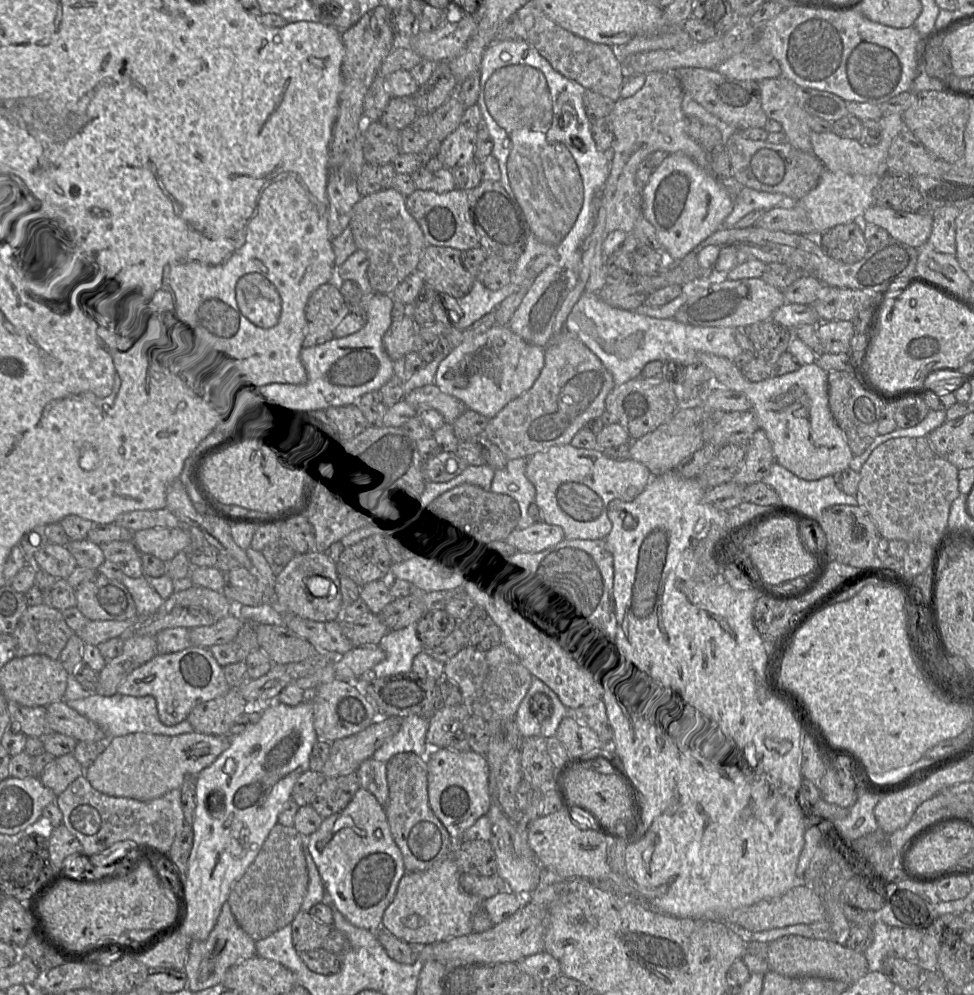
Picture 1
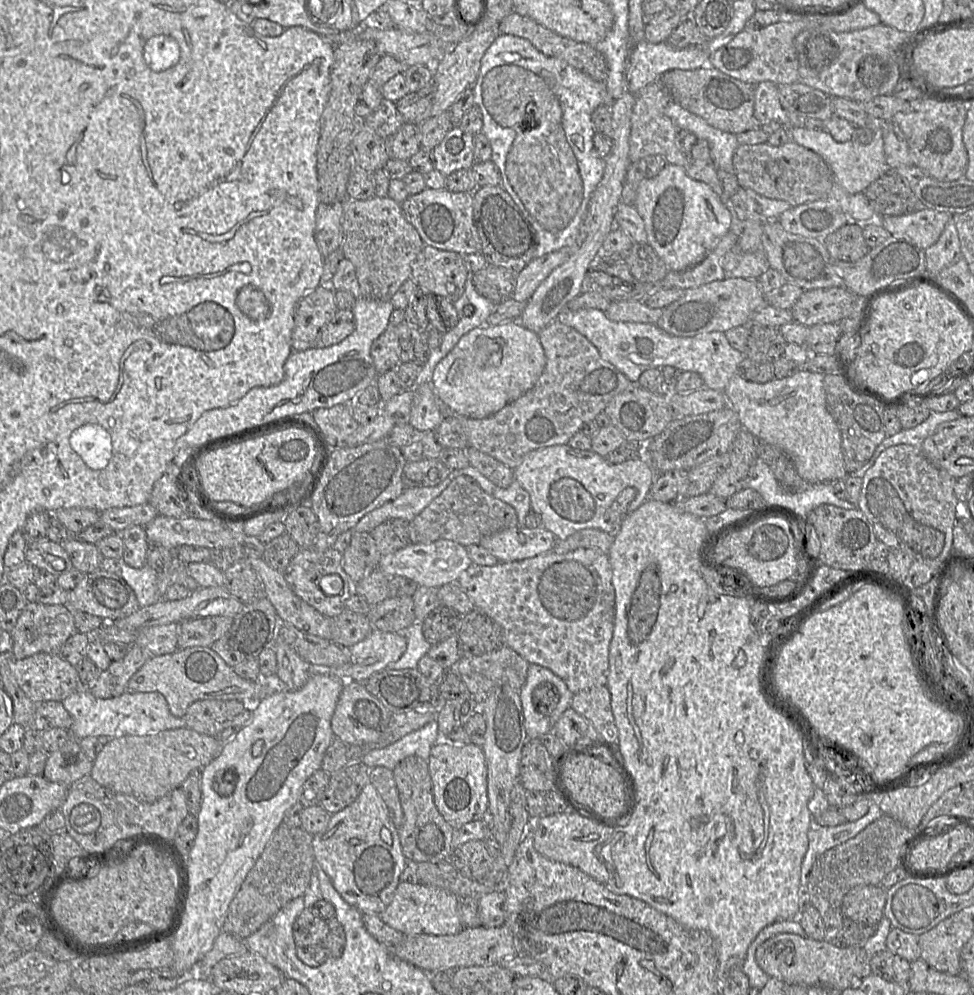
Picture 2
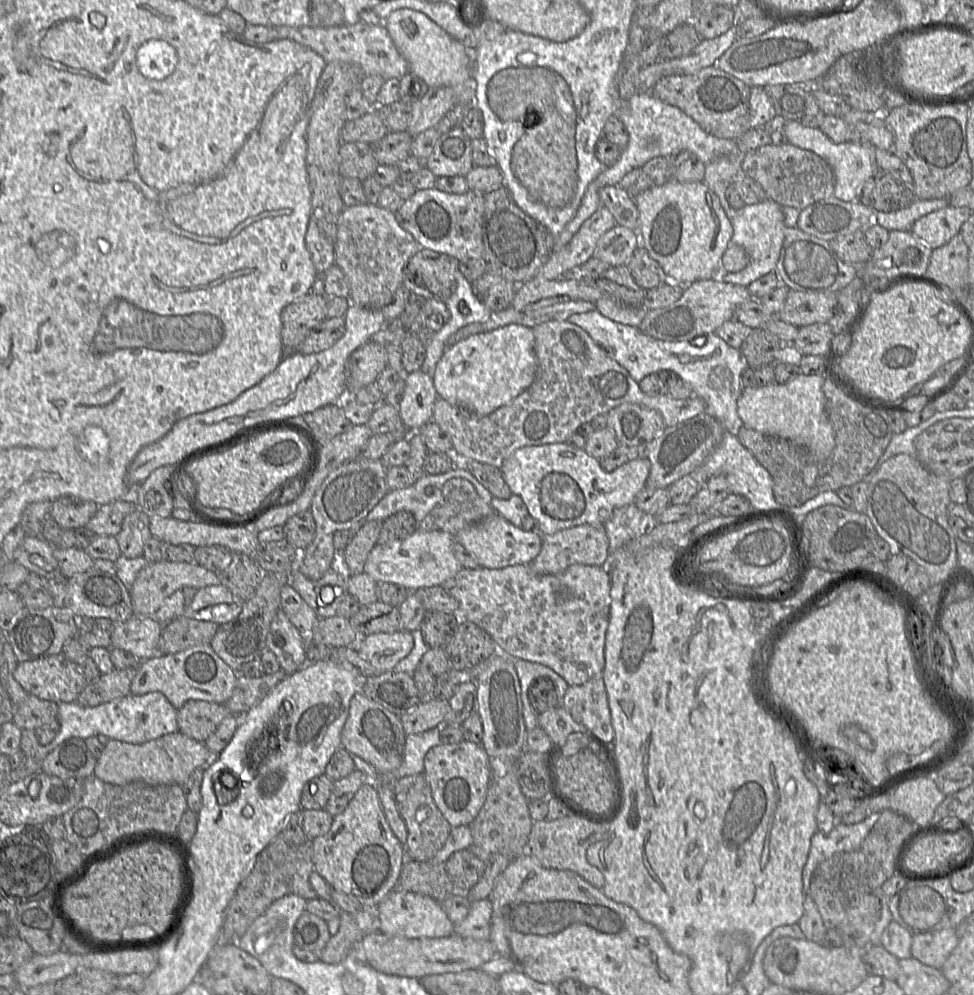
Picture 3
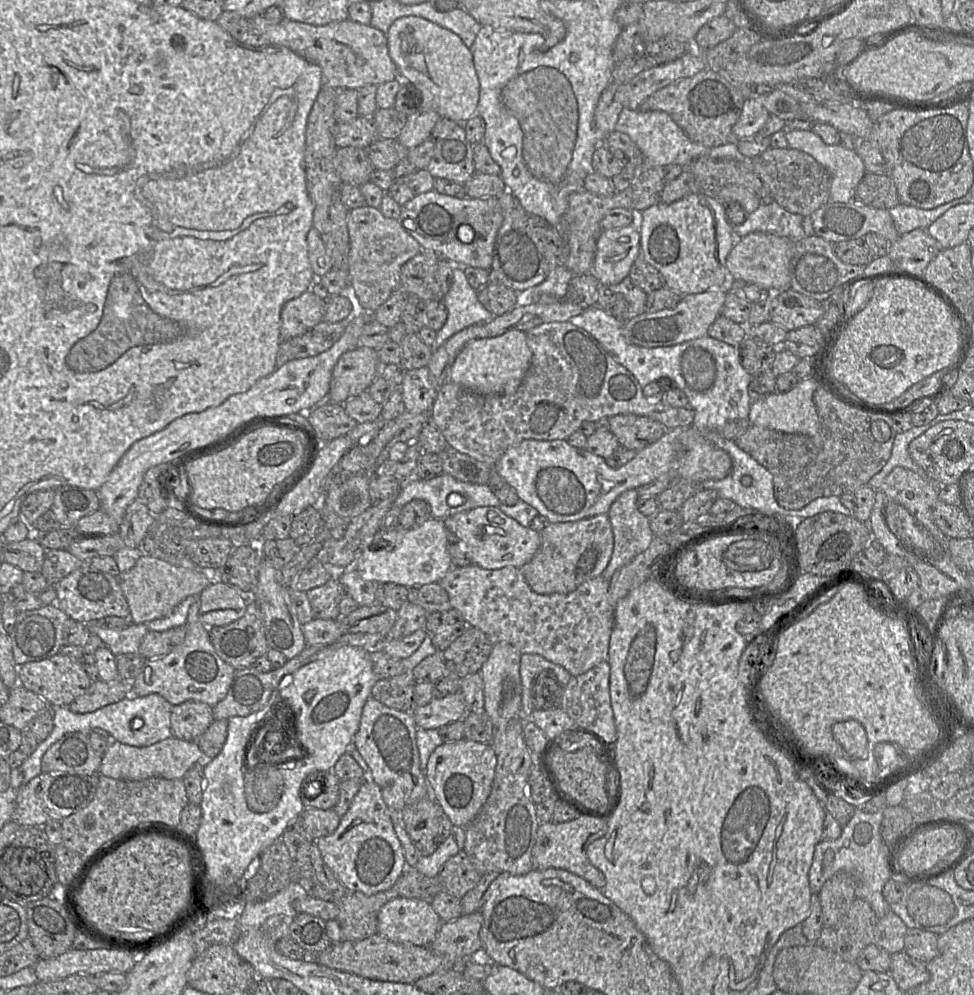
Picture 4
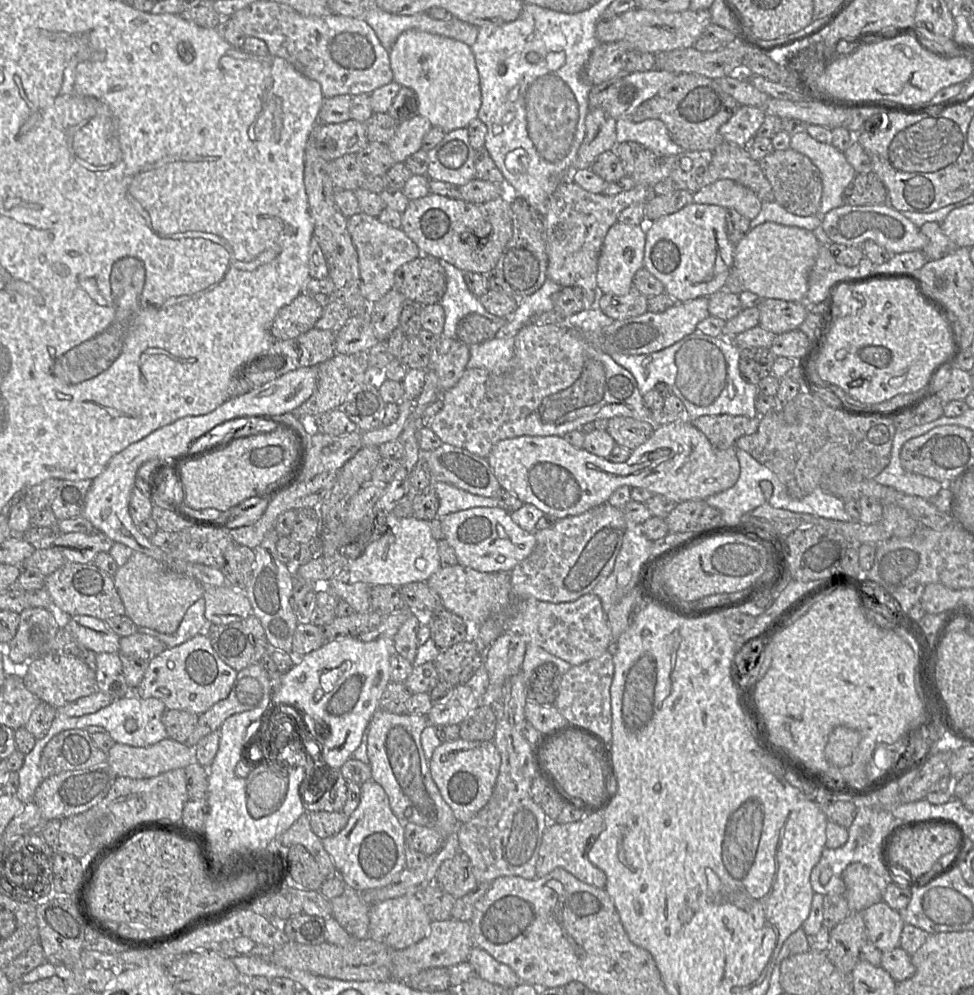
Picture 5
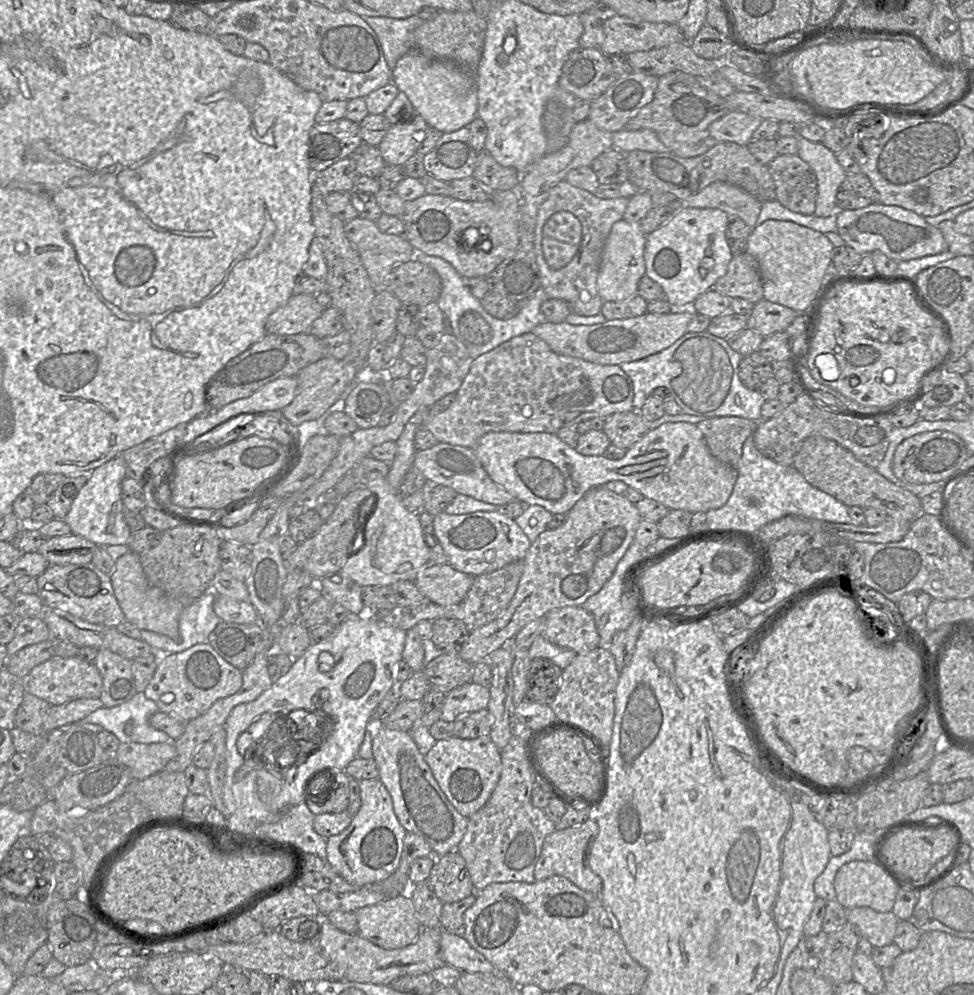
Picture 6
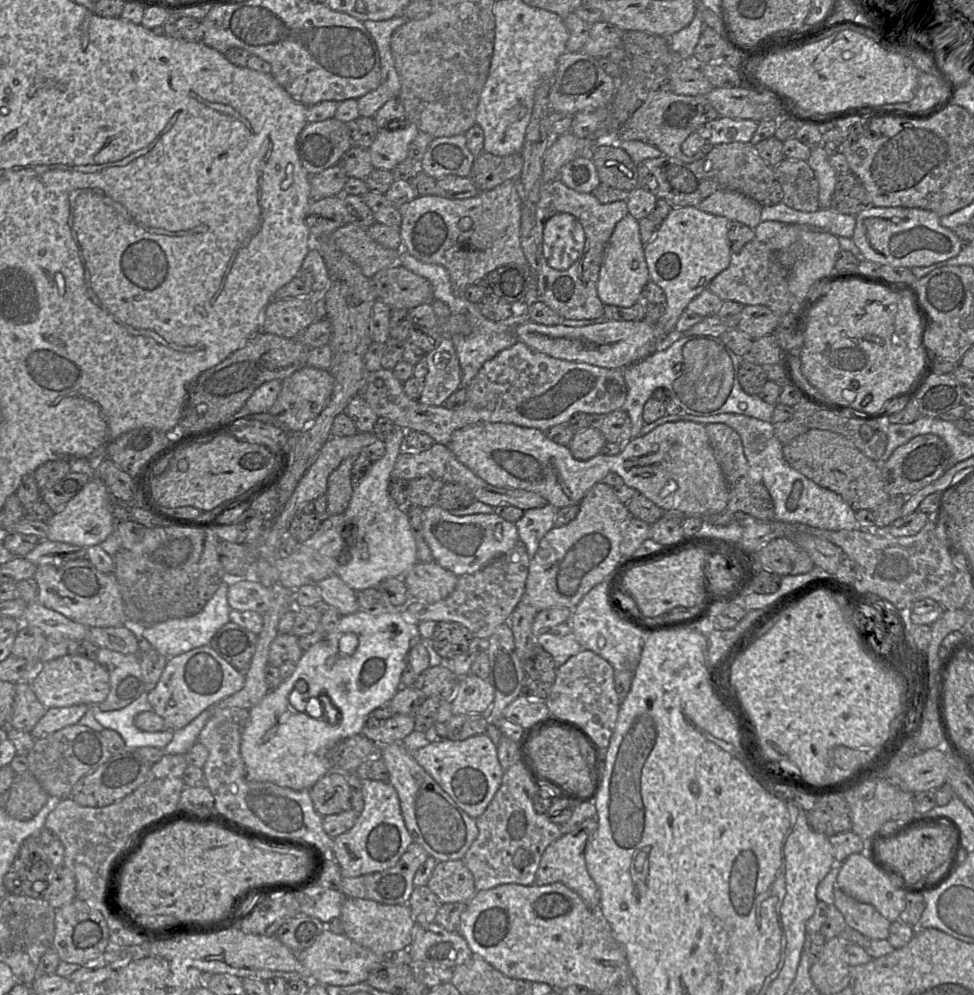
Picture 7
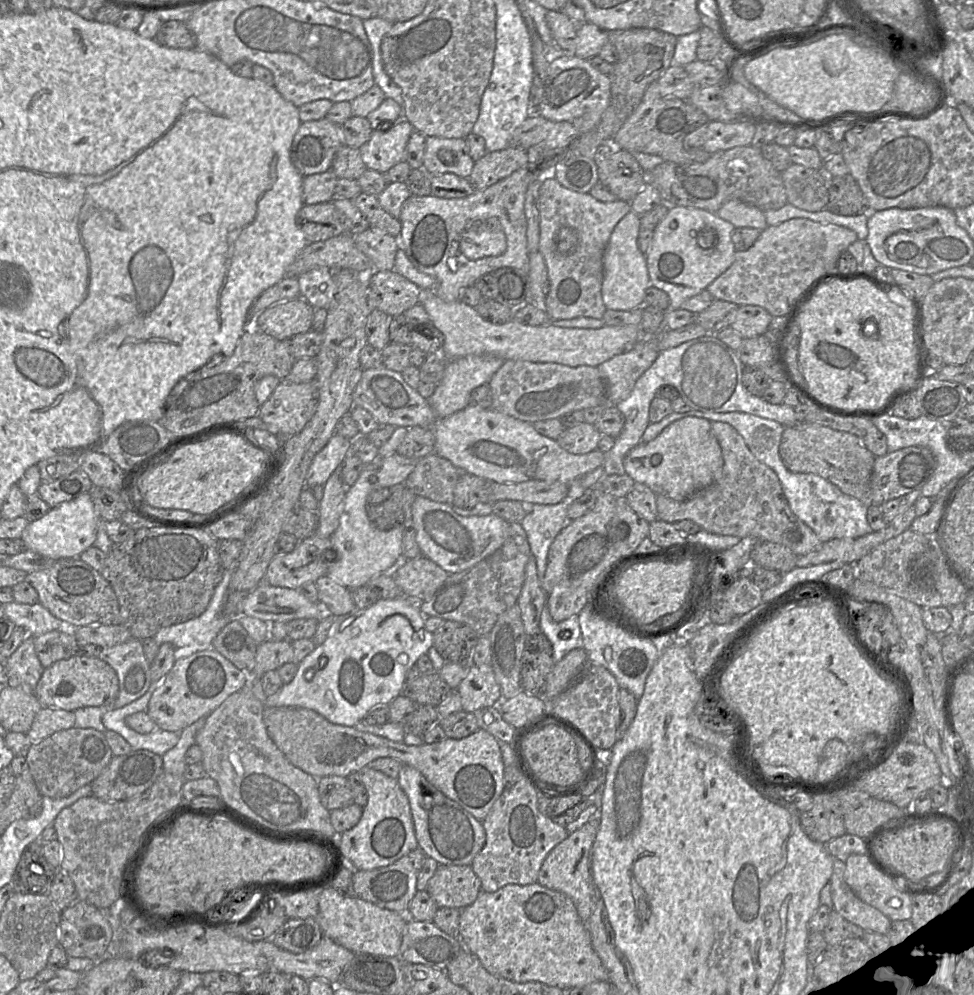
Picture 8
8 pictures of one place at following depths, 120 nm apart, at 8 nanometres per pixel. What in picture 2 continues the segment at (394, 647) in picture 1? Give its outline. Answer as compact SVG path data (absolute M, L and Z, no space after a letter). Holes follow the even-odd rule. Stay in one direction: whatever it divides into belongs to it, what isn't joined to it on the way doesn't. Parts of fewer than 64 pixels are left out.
M414 621L401 632L407 640L406 650L396 662L389 664L385 669L417 668L420 658L426 655L432 646L423 635L422 622Z

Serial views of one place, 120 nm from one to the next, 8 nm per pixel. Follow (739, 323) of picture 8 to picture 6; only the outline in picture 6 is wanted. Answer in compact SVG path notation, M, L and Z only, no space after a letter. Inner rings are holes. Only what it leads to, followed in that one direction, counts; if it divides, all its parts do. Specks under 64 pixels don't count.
M762 299L754 304L748 327L767 337L785 331L798 315L799 313L791 308Z

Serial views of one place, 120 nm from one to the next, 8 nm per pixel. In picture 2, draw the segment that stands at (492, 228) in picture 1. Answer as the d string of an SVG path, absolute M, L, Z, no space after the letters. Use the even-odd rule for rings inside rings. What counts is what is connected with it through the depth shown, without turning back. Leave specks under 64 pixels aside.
M499 186L477 187L473 191L473 220L486 262L518 274L535 259L537 235L511 196Z

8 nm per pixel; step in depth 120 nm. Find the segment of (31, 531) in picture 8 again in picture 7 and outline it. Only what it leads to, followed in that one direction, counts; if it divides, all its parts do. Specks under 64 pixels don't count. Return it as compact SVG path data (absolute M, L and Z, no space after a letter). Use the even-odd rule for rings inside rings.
M92 476L62 509L55 512L46 522L48 540L80 547L100 545L115 531L115 519L111 513L111 494L100 478Z

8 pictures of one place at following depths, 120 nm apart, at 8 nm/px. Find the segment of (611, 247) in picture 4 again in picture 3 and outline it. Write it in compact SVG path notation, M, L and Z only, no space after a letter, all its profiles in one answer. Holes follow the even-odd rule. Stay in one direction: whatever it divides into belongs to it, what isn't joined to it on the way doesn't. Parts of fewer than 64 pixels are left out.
M617 224L599 239L593 256L612 267L627 265L636 248L634 231Z

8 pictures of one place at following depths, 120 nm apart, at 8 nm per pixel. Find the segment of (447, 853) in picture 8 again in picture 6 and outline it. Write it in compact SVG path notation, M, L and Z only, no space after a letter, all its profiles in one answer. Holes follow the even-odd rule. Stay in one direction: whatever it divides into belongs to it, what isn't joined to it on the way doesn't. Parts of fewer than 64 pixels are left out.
M378 726L372 752L379 779L389 791L394 812L405 830L421 836L430 845L435 857L456 850L467 830L468 818L457 811L441 790L411 732Z

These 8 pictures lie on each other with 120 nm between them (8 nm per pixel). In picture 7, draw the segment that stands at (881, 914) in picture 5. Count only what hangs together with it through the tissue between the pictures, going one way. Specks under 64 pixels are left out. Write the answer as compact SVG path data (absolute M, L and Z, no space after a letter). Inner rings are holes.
M835 882L835 888L834 888L834 905L842 913L848 927L860 932L861 934L868 937L869 939L876 939L876 940L887 939L888 940L889 928L890 928L891 922L887 918L882 916L879 913L879 911L871 904L859 902L855 900L854 898L845 894L842 890L836 887L836 882Z

